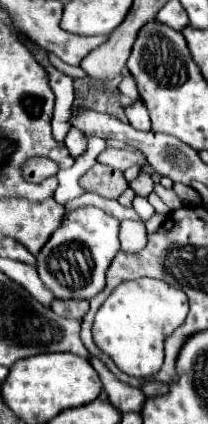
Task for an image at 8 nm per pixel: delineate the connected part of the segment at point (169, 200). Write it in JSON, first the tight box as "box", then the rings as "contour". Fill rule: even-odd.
{"box":[155,183,181,209],"contour":[[[157,183],[157,185],[155,185],[155,191],[161,195],[161,199],[163,199],[171,209],[175,209],[175,205],[181,207],[181,199],[175,197],[175,193],[173,193],[171,189],[165,189],[165,187],[161,187],[161,185]]]}

